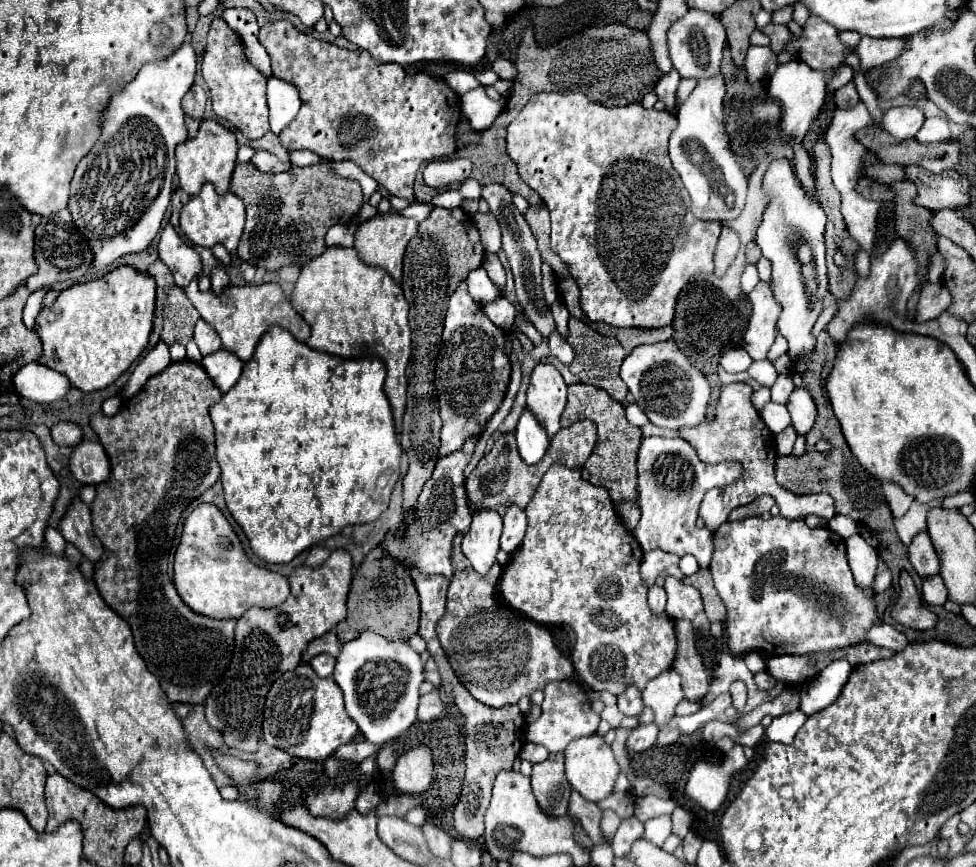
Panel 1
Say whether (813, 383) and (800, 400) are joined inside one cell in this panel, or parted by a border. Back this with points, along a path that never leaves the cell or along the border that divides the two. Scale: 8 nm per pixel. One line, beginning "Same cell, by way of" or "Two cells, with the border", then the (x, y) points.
Two cells, with the border (795, 388), (805, 389), (812, 396), (817, 409), (814, 426), (806, 436)

